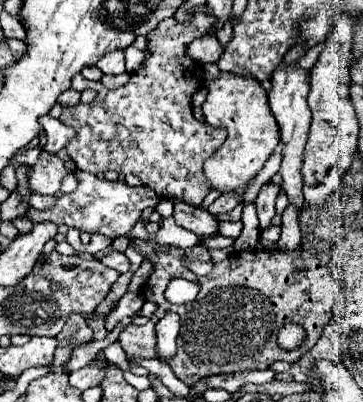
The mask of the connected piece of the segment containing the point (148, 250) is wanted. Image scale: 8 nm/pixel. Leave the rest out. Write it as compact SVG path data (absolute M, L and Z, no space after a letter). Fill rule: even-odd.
M130 237L130 245L134 245L134 249L140 251L144 259L152 263L152 273L144 287L144 299L154 301L158 309L146 325L128 325L120 333L118 341L128 359L154 359L154 325L168 311L176 311L180 315L182 327L178 335L178 351L174 357L168 359L168 365L172 367L174 375L186 385L192 385L202 377L218 373L268 369L274 361L294 363L314 347L324 325L332 319L338 281L332 277L330 269L322 261L318 261L312 253L304 249L294 249L286 253L278 249L250 249L242 253L232 253L228 259L214 263L212 271L206 277L196 277L182 265L182 259L190 257L210 261L208 249L202 243L182 249L174 245L158 245L148 239ZM174 277L184 277L200 285L198 297L192 303L172 305L164 299L164 289ZM286 323L296 323L306 331L306 337L298 349L286 351L276 341L278 331ZM212 335L222 337L212 341Z

